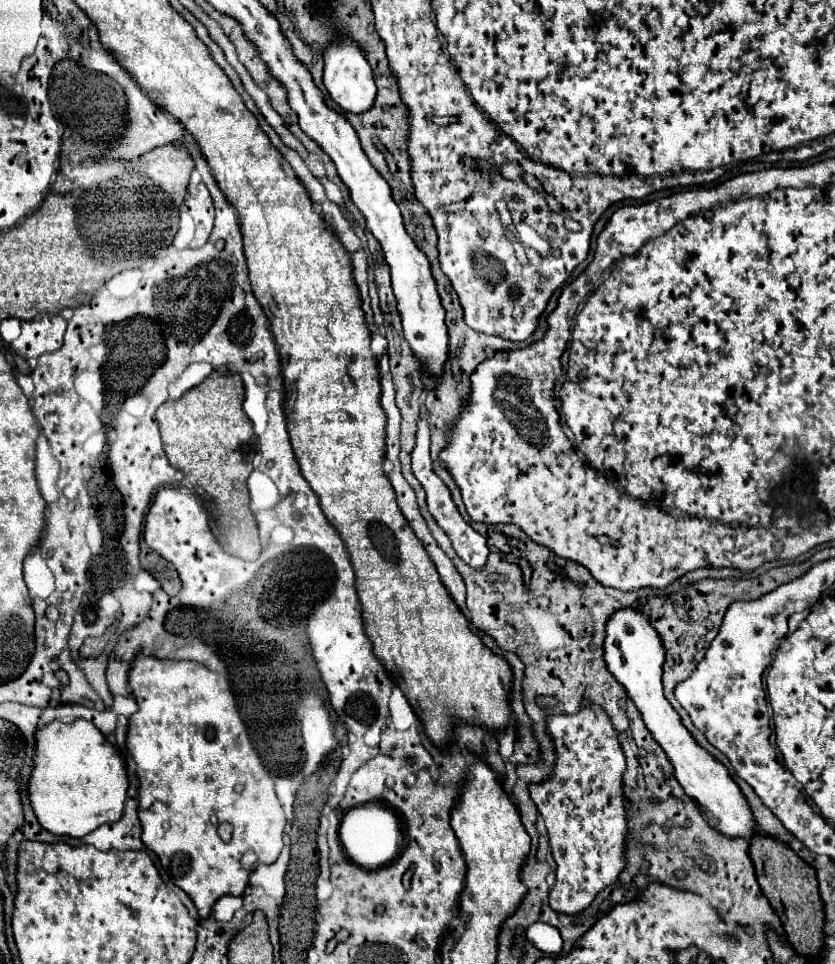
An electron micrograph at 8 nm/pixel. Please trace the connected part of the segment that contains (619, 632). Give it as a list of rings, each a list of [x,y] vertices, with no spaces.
[[[621,609],[611,615],[607,623],[607,637],[605,637],[605,663],[607,669],[613,673],[613,677],[625,687],[627,695],[633,699],[637,709],[643,715],[643,721],[647,729],[651,731],[653,739],[663,747],[667,753],[675,777],[685,789],[685,793],[695,799],[699,811],[709,817],[713,815],[717,819],[715,829],[721,831],[725,837],[731,839],[751,839],[759,833],[757,821],[753,819],[753,811],[737,787],[737,783],[731,779],[729,771],[723,763],[715,761],[705,749],[697,745],[697,741],[691,737],[691,733],[681,725],[681,719],[677,711],[671,707],[671,703],[663,695],[661,675],[663,675],[663,661],[665,661],[665,649],[657,635],[657,631],[649,625],[649,619],[635,611],[635,609]]]

